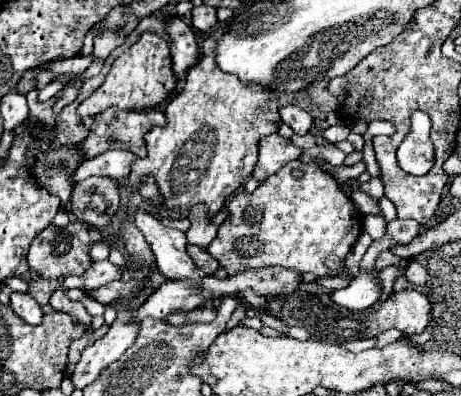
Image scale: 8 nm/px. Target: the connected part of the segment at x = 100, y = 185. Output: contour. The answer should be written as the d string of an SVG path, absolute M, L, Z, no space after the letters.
M88 177L74 183L70 211L78 221L90 227L106 227L118 213L118 207L120 191L110 177Z

